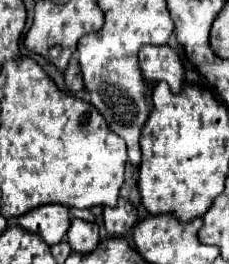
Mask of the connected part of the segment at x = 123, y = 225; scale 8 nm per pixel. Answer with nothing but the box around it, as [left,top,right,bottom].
[103,197,137,237]

